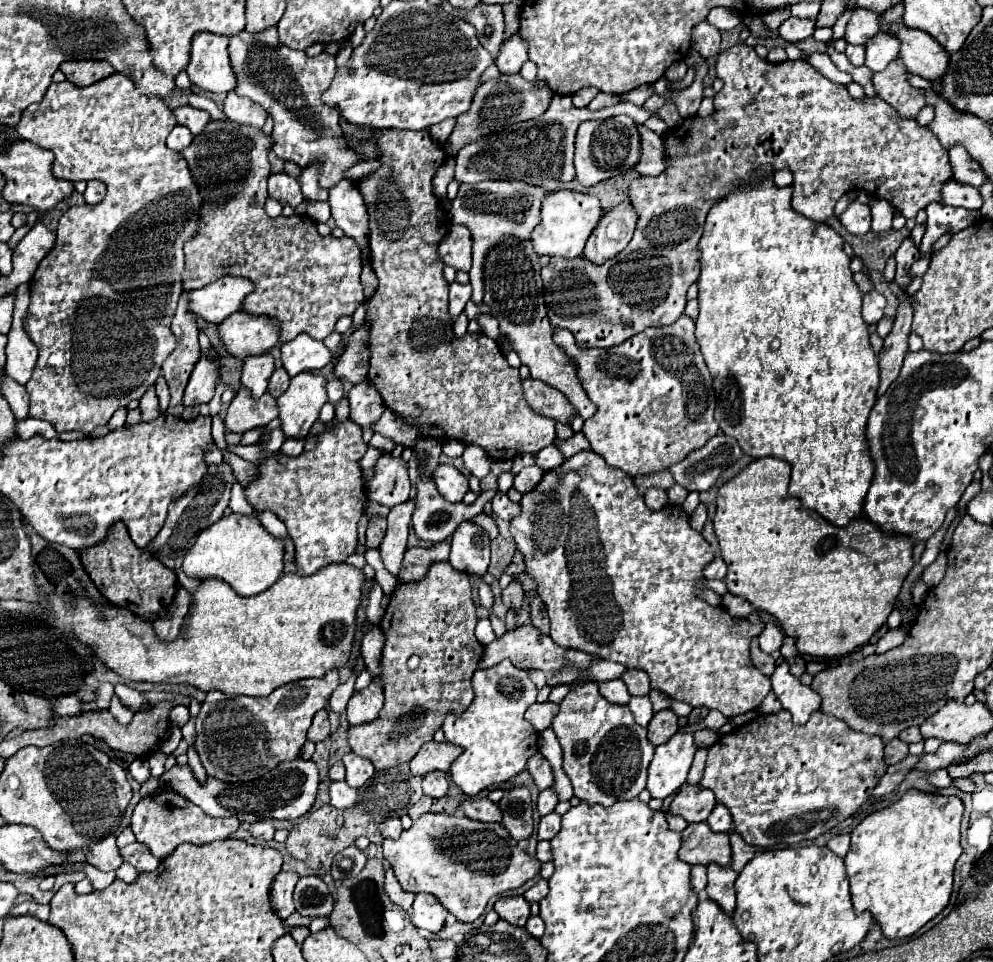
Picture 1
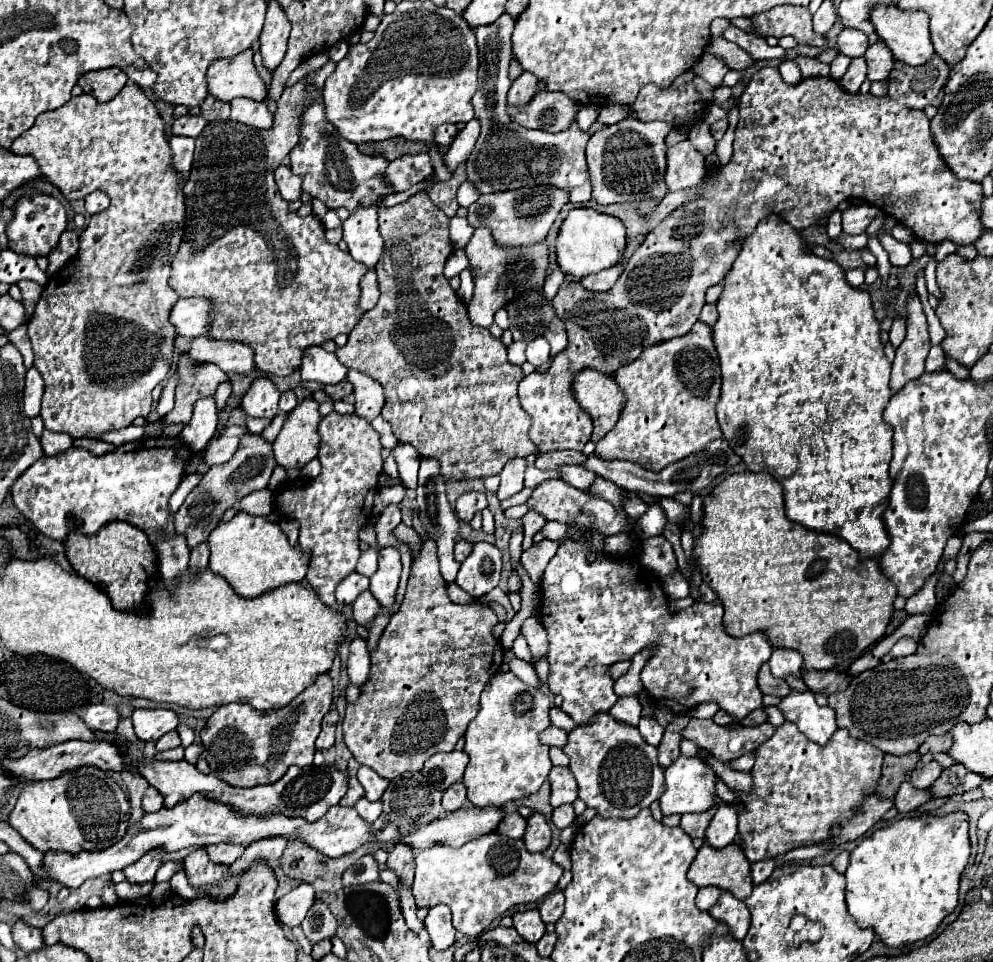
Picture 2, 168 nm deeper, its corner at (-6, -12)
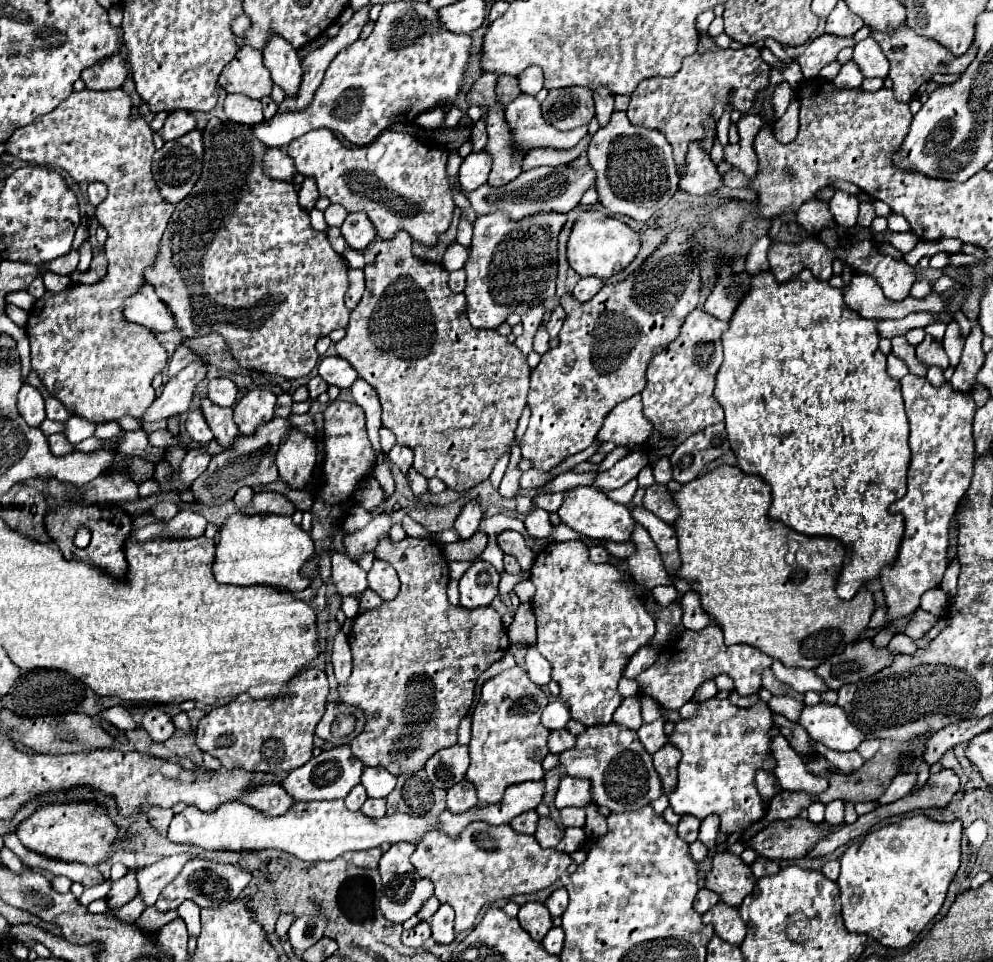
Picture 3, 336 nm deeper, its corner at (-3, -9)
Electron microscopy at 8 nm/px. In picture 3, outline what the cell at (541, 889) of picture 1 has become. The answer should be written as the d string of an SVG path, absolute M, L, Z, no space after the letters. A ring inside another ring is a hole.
M561 887L561 889L553 891L553 893L547 897L545 907L549 909L551 917L561 917L563 911L565 911L565 907L567 907L567 903L569 903L569 899L567 899L567 891Z

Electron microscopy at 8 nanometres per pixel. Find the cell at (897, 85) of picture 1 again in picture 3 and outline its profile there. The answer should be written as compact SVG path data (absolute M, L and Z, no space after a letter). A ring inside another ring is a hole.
M909 27L899 33L893 33L893 35L885 35L885 33L871 33L871 35L875 37L875 41L879 43L885 57L891 63L889 77L893 81L893 93L895 93L895 99L903 101L903 103L911 103L911 101L919 99L925 93L927 83L933 79L933 75L959 75L967 69L967 65L975 57L973 47L965 55L955 57L955 55L947 53L947 49L943 49L943 45L939 45L937 41L921 37L921 35L913 33Z

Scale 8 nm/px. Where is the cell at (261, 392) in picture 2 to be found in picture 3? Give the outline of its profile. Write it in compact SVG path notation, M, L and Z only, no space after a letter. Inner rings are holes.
M255 389L247 391L235 407L235 423L241 433L251 433L255 425L267 423L275 417L277 395L273 391Z

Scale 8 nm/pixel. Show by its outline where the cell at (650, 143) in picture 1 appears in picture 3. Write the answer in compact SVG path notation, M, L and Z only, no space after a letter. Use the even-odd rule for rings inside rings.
M691 141L685 157L685 165L679 173L679 189L691 195L707 195L721 185L721 175L717 173L709 153L699 141Z

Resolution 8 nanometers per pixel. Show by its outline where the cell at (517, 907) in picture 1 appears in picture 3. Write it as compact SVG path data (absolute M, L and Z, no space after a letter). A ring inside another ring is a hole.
M525 903L517 915L521 927L531 935L533 941L543 941L545 933L553 927L551 915L543 903Z

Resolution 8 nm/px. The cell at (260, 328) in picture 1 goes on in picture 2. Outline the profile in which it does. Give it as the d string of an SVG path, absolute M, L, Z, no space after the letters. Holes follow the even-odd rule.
M198 336L192 340L188 358L194 364L216 364L224 372L250 372L254 368L254 352L240 342L210 340Z

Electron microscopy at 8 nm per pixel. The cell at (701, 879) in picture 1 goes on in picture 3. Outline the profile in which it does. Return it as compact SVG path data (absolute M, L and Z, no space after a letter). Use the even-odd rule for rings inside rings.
M699 889L697 897L695 897L695 911L703 915L703 913L709 911L717 901L719 901L719 895L717 895L717 893L713 893L713 891L709 891L709 889Z

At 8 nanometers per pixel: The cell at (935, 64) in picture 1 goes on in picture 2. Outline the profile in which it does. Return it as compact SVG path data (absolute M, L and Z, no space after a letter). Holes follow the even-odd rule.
M876 4L870 12L870 22L876 30L876 34L880 36L880 40L892 50L894 58L904 62L904 64L922 64L926 60L930 60L934 56L934 48L932 48L932 40L930 40L930 18L926 16L926 12L922 10L900 10L894 4Z

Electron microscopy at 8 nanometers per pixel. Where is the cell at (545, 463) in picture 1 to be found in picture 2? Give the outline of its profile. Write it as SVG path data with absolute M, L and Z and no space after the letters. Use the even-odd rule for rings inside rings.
M562 466L560 470L562 470L564 480L580 490L588 490L594 484L594 480L598 478L598 474L590 472L588 468L582 468L582 466Z

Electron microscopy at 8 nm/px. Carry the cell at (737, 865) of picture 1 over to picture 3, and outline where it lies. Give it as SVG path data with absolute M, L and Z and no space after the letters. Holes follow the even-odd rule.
M757 857L757 859L753 861L751 869L753 869L753 875L755 875L757 879L761 879L761 877L767 877L767 875L775 875L775 873L779 871L779 865L777 865L775 861L767 859L767 857Z

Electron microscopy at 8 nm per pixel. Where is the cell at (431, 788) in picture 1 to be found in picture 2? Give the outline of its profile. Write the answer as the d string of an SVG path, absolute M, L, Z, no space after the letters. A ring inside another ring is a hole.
M456 782L456 784L452 784L452 786L444 792L442 806L444 806L444 810L454 812L454 810L462 808L464 804L466 804L466 786L464 786L462 782Z

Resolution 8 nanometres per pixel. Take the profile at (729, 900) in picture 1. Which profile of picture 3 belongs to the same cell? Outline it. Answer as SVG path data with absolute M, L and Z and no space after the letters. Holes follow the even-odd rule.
M719 901L711 909L711 913L713 913L711 923L715 927L715 933L731 945L741 945L747 929L745 929L745 921L739 915L739 907L731 907L731 905Z

